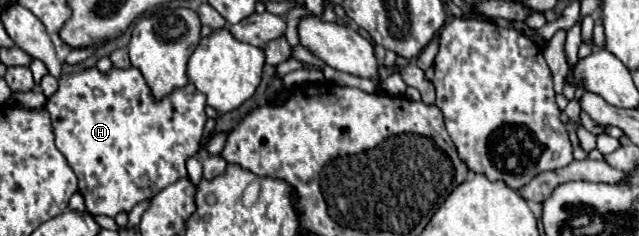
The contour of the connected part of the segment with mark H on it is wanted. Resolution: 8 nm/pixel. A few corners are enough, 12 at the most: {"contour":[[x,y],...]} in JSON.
{"contour":[[134,67],[62,75],[46,103],[90,215],[186,177],[192,83]]}

